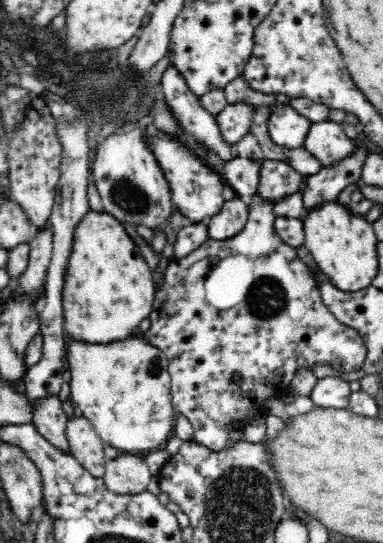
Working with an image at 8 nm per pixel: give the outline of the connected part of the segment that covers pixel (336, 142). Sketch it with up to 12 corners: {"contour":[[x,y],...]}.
{"contour":[[332,120],[312,122],[303,148],[323,167],[359,147]]}

